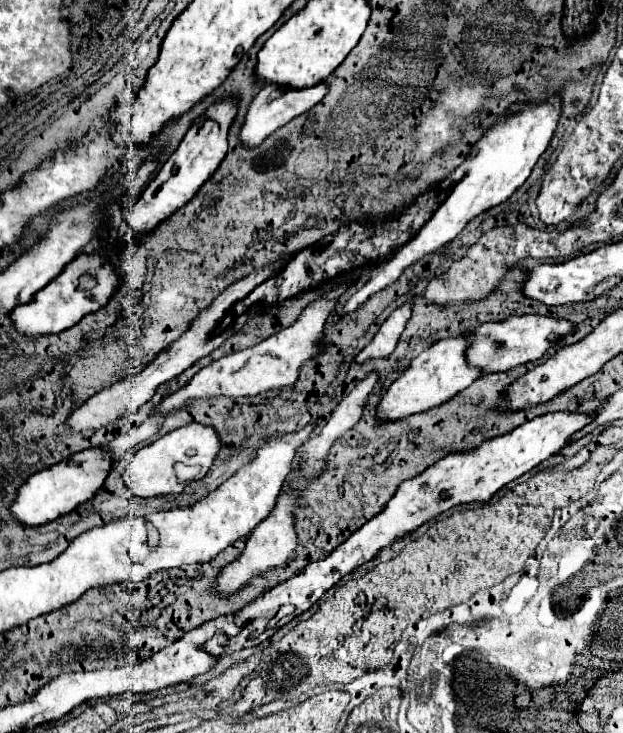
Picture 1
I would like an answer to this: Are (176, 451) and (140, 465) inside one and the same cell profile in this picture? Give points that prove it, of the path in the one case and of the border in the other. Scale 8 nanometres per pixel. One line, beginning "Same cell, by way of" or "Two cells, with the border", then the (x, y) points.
Same cell, by way of (158, 458)

